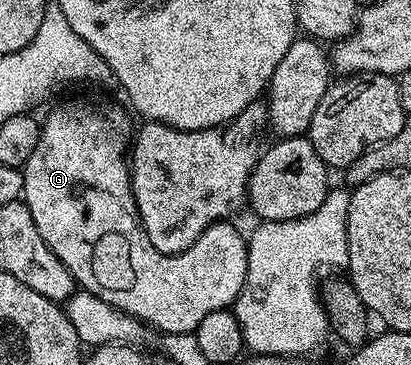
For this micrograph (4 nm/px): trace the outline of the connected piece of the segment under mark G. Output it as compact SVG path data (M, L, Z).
M66 104L63 108L52 109L47 114L46 120L41 121L40 142L36 142L36 150L32 154L32 158L28 158L25 168L22 169L22 177L24 178L22 195L28 210L32 214L32 222L36 222L36 230L40 230L40 238L44 238L44 242L50 247L52 254L56 254L56 258L60 258L60 262L64 262L64 266L72 274L75 285L81 291L91 292L96 298L111 304L113 308L118 308L121 312L128 313L129 316L135 316L136 319L142 321L151 329L159 328L159 333L194 333L200 326L200 322L204 322L204 318L208 318L208 314L212 314L221 308L229 309L240 294L248 270L247 237L245 235L242 237L238 233L238 228L234 225L234 222L219 222L208 226L204 230L204 234L200 234L200 238L196 238L196 242L192 246L188 246L188 250L184 250L175 256L160 254L160 250L156 250L156 246L152 246L152 242L148 242L148 234L142 228L138 219L138 207L134 201L134 192L130 188L130 166L128 163L128 141L132 136L130 120L118 108L108 109L106 116L102 116L100 109L89 108L86 104Z

